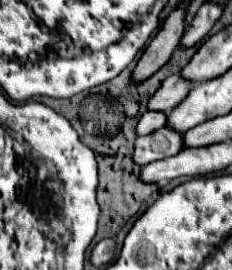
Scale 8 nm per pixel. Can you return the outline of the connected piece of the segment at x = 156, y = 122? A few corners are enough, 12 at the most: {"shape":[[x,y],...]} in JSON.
{"shape":[[149,110],[137,124],[137,134],[151,134],[167,124],[167,112]]}

